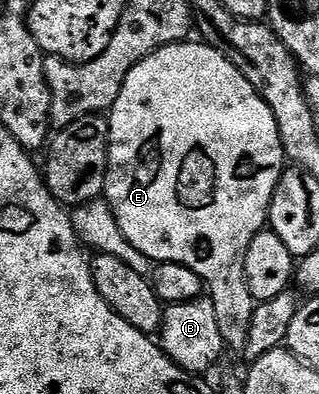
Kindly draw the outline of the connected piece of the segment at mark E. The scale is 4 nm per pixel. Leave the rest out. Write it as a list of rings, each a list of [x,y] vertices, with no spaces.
[[[184,41],[182,43],[170,43],[145,57],[132,69],[129,77],[125,77],[125,85],[121,85],[121,93],[117,101],[111,106],[109,112],[109,137],[107,138],[107,180],[105,181],[105,198],[110,203],[113,213],[117,217],[117,225],[121,233],[145,257],[151,259],[152,264],[176,263],[185,265],[201,277],[204,288],[209,292],[213,301],[213,309],[217,309],[217,326],[221,328],[224,348],[242,352],[247,334],[249,333],[249,321],[253,321],[256,301],[249,293],[249,285],[245,281],[245,253],[249,249],[249,241],[257,237],[259,231],[264,230],[269,223],[269,212],[273,193],[277,189],[279,179],[285,170],[285,156],[281,137],[277,129],[277,121],[273,117],[273,109],[265,105],[262,97],[249,85],[245,76],[228,61],[215,47],[208,47],[202,41]]]

